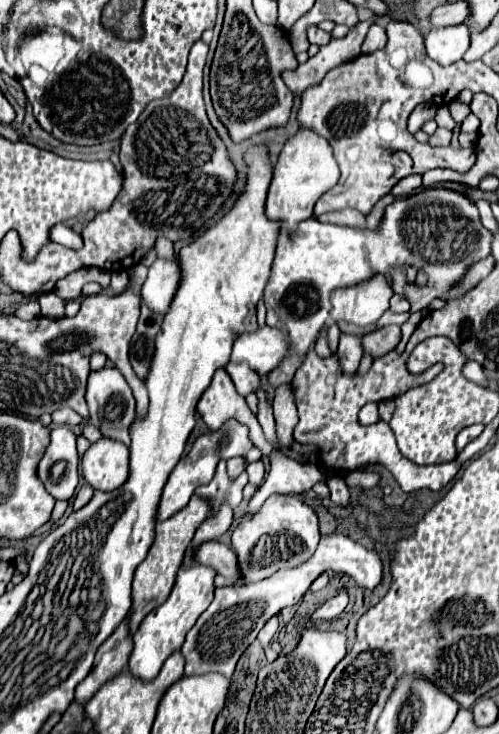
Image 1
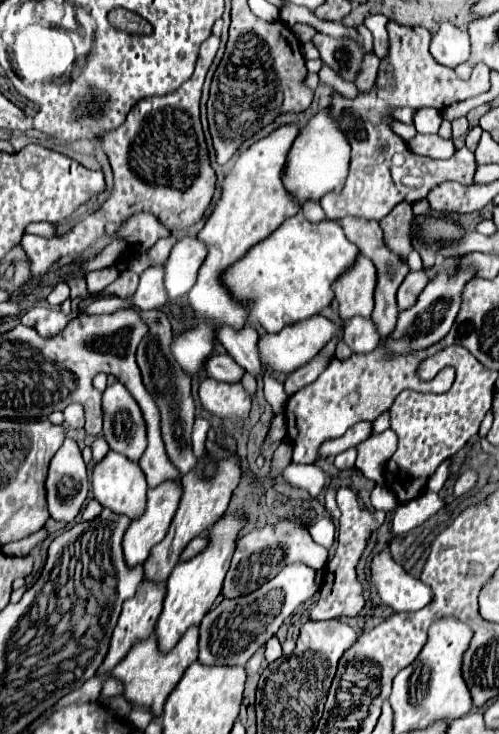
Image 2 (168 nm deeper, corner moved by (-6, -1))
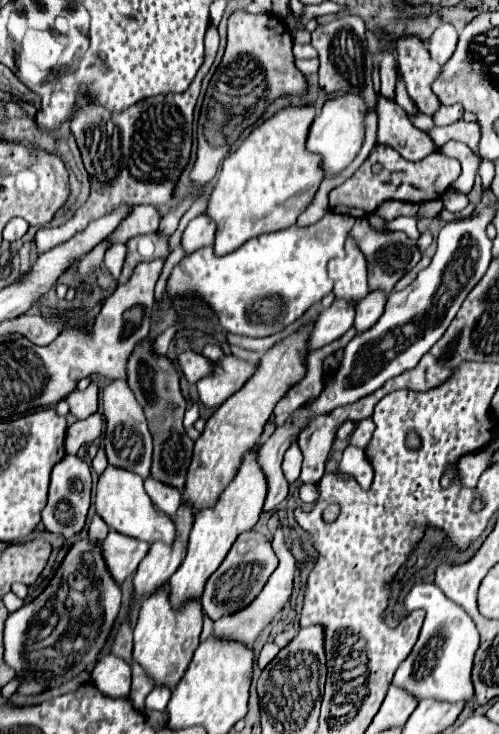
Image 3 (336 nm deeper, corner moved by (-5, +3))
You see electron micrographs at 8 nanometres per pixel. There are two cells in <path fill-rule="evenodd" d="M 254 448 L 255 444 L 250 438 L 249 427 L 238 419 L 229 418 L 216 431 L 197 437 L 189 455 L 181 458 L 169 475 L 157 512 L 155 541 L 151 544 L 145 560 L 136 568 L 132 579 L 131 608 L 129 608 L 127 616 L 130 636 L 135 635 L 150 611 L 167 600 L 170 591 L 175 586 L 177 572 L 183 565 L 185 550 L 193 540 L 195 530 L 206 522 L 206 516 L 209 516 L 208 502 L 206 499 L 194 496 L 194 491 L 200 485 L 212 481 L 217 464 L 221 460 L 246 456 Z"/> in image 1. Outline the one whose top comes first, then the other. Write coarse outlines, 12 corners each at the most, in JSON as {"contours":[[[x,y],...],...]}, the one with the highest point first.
{"contours":[[[229,418],[197,437],[163,489],[157,522],[184,509],[221,460],[254,448]],[[192,496],[157,522],[132,579],[127,616],[135,635],[167,600],[210,506]]]}

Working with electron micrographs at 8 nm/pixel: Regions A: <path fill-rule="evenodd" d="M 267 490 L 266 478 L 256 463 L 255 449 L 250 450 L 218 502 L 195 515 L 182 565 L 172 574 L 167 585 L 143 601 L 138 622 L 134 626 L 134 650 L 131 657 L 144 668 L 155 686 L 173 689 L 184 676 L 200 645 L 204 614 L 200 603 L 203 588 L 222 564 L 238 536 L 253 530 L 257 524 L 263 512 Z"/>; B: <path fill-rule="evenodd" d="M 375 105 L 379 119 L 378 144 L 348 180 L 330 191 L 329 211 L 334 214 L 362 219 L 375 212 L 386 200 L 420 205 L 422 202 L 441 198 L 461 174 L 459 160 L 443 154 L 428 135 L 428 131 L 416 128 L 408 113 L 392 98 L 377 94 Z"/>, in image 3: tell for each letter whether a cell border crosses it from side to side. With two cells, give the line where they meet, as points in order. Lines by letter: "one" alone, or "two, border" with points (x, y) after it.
A: two, border (167, 585), (167, 598), (169, 604), (175, 610), (189, 601), (196, 600), (199, 602)
B: two, border (378, 144), (390, 145), (403, 157), (412, 161), (425, 158), (432, 151), (439, 151)

